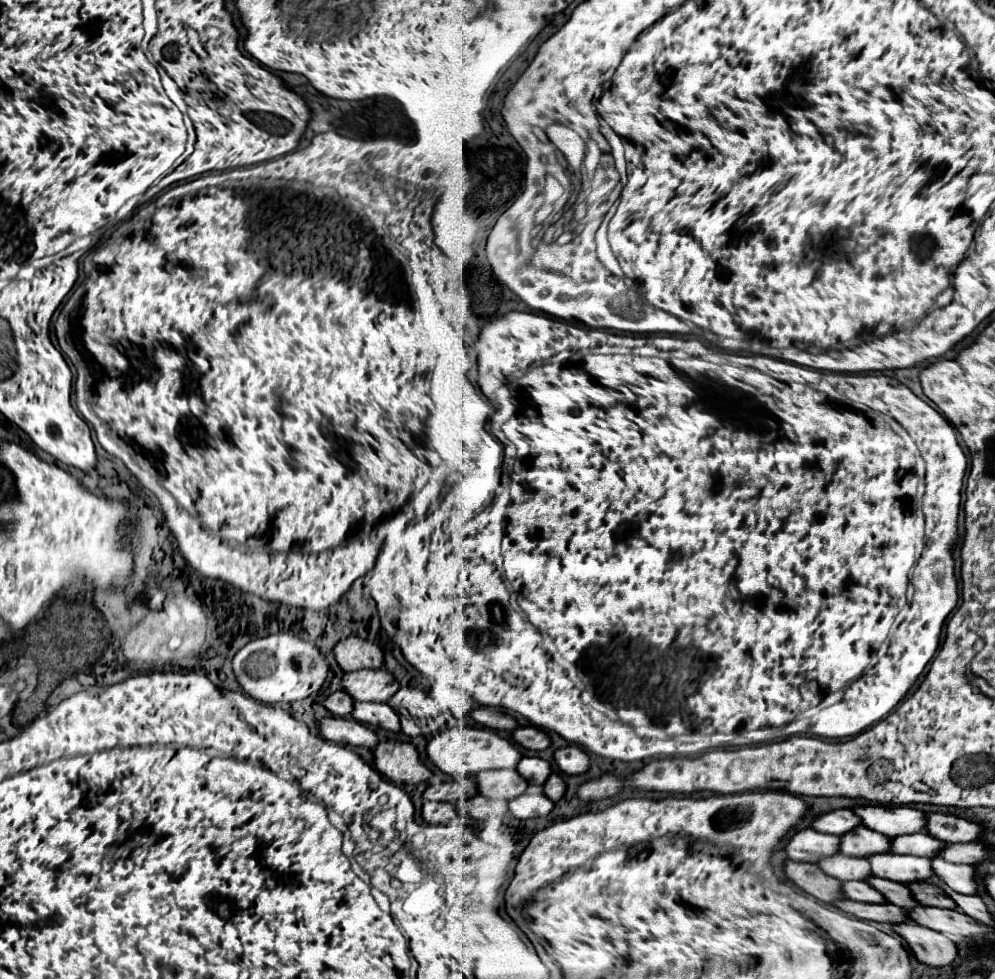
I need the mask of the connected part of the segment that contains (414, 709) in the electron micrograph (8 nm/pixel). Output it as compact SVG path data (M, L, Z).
M399 689L387 703L401 717L401 729L409 737L437 735L449 725L449 715L445 715L437 701L421 689Z

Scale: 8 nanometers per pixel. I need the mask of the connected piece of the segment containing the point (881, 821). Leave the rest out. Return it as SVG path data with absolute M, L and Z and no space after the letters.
M867 805L853 809L863 817L865 827L879 831L887 837L901 837L923 833L927 827L927 817L913 807L885 807L885 805Z

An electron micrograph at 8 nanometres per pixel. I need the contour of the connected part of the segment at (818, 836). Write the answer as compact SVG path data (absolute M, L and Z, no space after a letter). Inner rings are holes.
M805 829L793 835L787 843L787 855L791 861L801 863L817 863L823 857L839 853L841 839L837 835L825 835L813 829Z

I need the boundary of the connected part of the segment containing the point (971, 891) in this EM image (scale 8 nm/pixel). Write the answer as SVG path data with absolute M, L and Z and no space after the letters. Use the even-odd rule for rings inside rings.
M933 859L933 869L937 877L949 885L953 891L963 895L977 895L977 877L973 865L955 865L943 859Z

